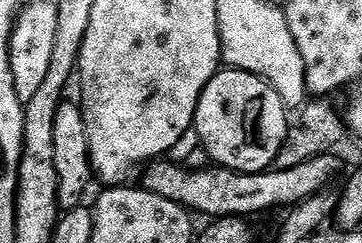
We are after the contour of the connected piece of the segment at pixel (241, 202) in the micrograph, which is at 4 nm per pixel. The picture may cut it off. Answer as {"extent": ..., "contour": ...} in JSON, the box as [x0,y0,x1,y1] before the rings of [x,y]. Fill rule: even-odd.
{"extent":[140,155,337,219],"contour":[[[326,155],[307,159],[299,167],[274,168],[264,173],[234,173],[232,169],[206,167],[190,169],[184,164],[172,165],[169,159],[158,159],[140,174],[140,188],[159,195],[171,203],[181,205],[193,213],[202,213],[211,219],[223,217],[252,218],[252,213],[265,213],[268,209],[281,209],[299,204],[311,195],[324,193],[337,177],[336,156]]]}

